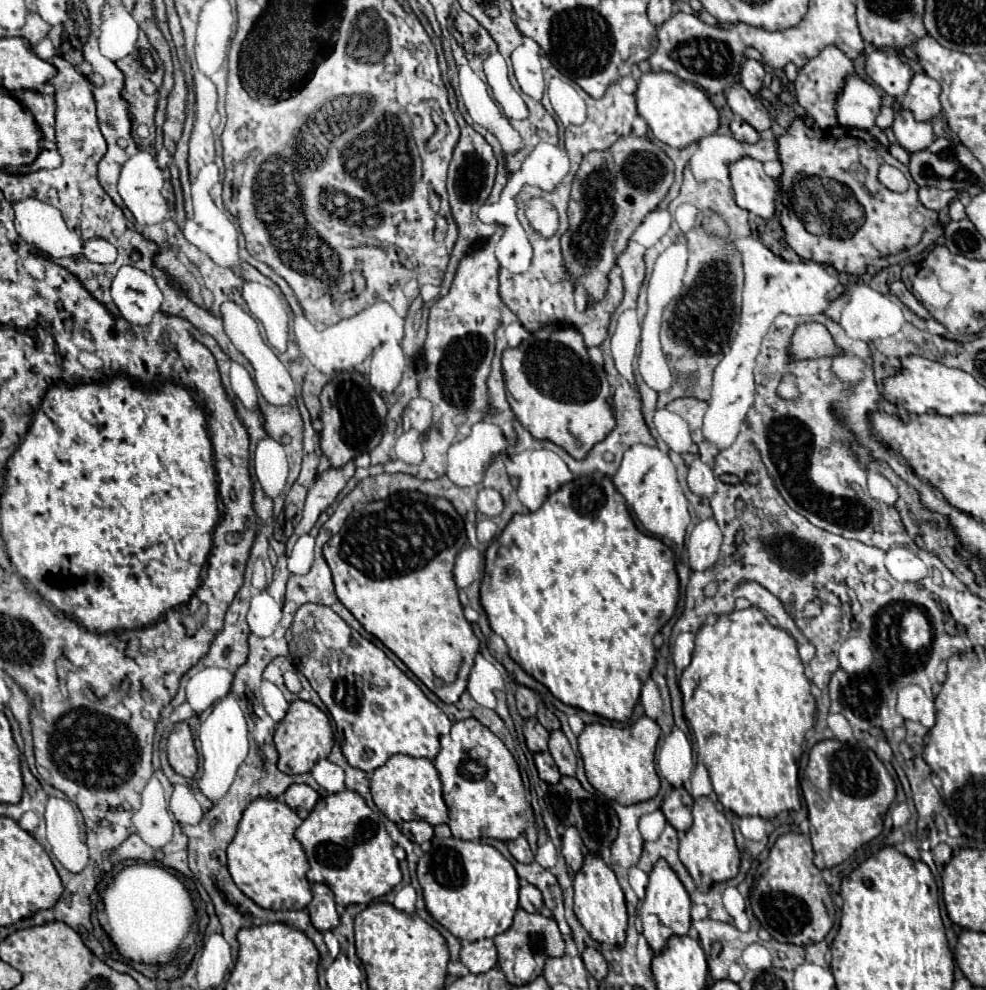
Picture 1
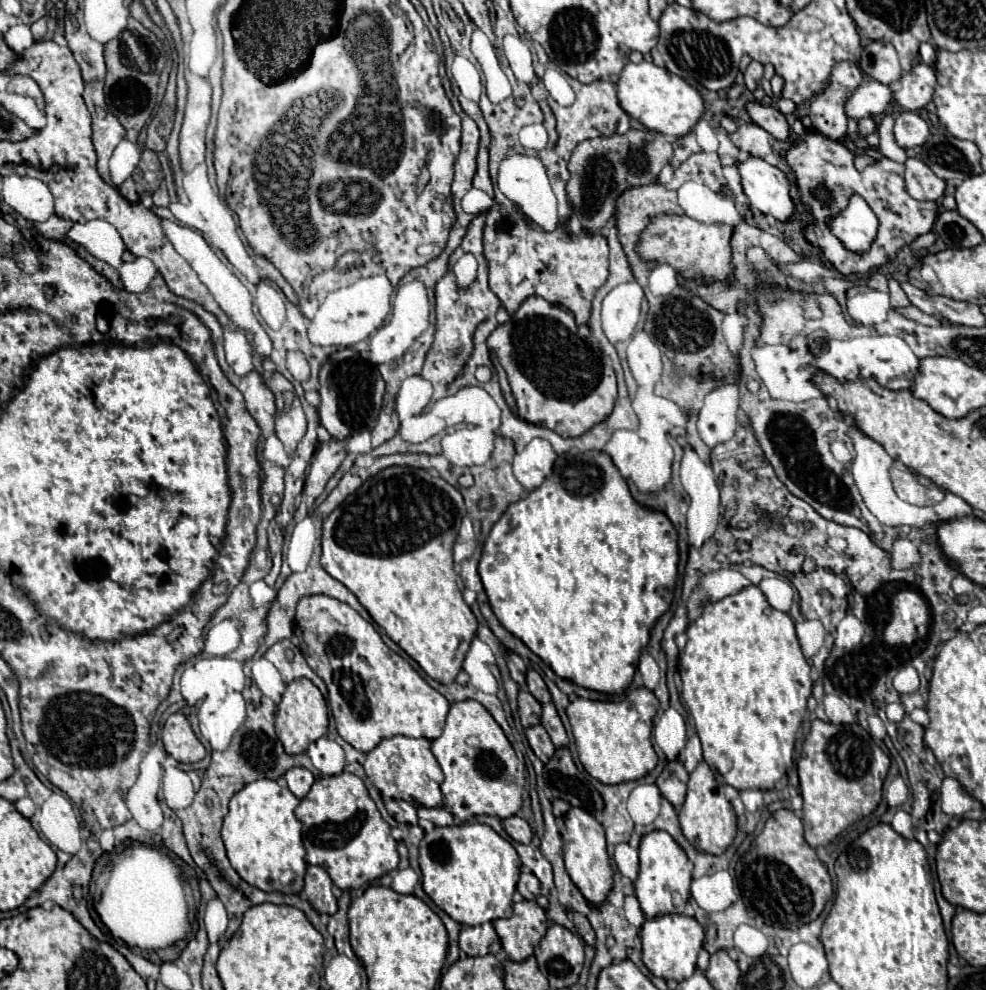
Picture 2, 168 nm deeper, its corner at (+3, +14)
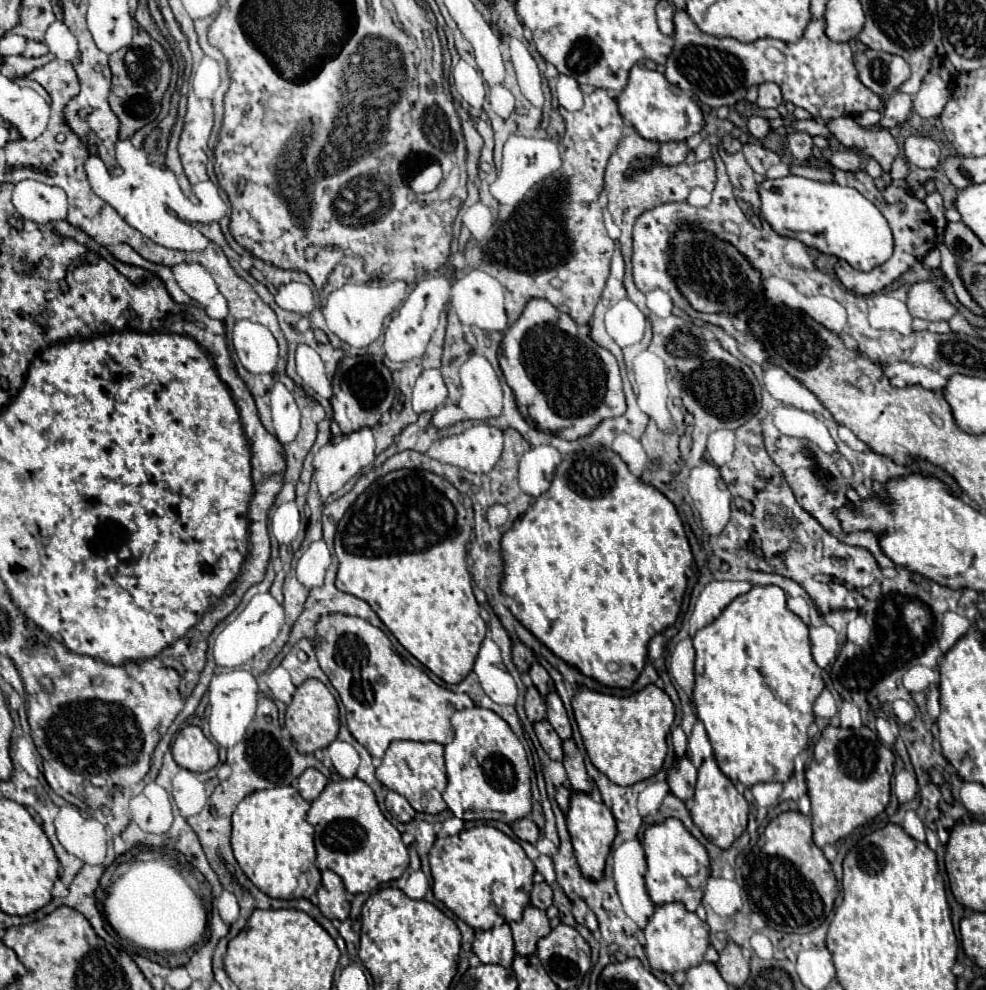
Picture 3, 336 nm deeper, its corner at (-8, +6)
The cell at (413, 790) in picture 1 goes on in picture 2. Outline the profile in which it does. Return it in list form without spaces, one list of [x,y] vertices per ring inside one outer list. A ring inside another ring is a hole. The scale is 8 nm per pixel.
[[[404,735],[384,739],[366,755],[364,771],[370,783],[378,787],[386,799],[408,801],[418,807],[442,807],[440,783],[444,773],[430,751],[428,739],[410,739]]]

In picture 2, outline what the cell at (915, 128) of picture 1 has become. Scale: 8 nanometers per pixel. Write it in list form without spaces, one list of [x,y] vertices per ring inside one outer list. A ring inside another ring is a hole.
[[[902,111],[902,113],[896,115],[896,119],[894,119],[894,137],[896,137],[896,143],[900,147],[908,149],[908,147],[924,145],[928,135],[930,135],[928,123],[918,113]]]

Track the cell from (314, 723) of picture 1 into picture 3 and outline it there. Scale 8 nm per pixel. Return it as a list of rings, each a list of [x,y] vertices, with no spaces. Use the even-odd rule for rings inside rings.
[[[309,679],[299,685],[293,695],[293,701],[287,705],[285,727],[301,753],[315,753],[319,749],[325,749],[339,733],[339,709],[331,691],[317,679]]]

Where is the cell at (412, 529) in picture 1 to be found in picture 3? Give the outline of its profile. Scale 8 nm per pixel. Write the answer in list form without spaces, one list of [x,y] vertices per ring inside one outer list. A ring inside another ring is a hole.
[[[399,469],[373,481],[339,521],[335,555],[339,561],[337,589],[371,605],[397,641],[445,683],[461,683],[473,669],[487,625],[471,589],[467,571],[467,543],[473,531],[471,511],[465,509],[461,493],[431,471]]]

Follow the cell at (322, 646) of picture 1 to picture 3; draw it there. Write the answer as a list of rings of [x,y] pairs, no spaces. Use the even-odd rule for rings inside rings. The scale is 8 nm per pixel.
[[[325,615],[317,623],[315,637],[315,653],[323,673],[329,677],[331,685],[337,689],[345,709],[347,709],[347,725],[351,735],[365,745],[365,749],[373,757],[383,757],[389,743],[395,739],[411,739],[411,741],[435,741],[447,745],[453,741],[451,729],[451,713],[463,707],[473,705],[471,697],[465,693],[453,693],[429,679],[425,671],[419,667],[405,663],[393,649],[389,637],[379,629],[359,617],[349,615]]]

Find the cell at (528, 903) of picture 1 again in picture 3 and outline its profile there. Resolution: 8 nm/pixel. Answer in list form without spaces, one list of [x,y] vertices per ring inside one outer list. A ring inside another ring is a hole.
[[[543,881],[543,883],[535,883],[533,891],[531,891],[531,905],[535,905],[537,909],[547,909],[553,903],[553,891],[551,887]]]

